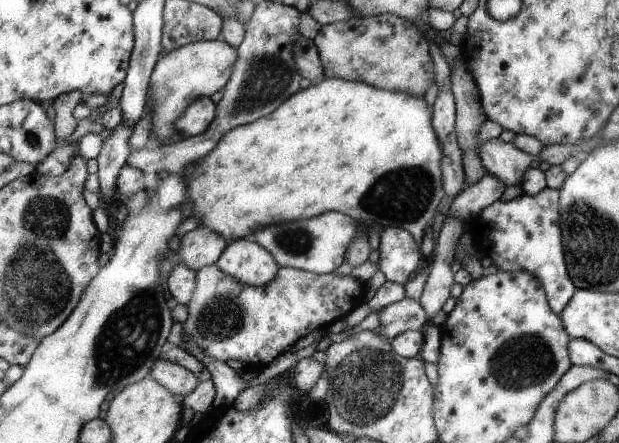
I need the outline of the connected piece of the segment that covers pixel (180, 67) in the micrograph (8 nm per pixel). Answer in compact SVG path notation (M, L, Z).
M222 38L191 42L174 51L164 52L150 77L146 105L152 107L154 115L150 117L152 131L150 131L149 146L157 147L156 143L168 142L175 134L176 119L188 107L188 103L192 103L192 99L211 97L212 93L226 87L238 58L238 49Z

